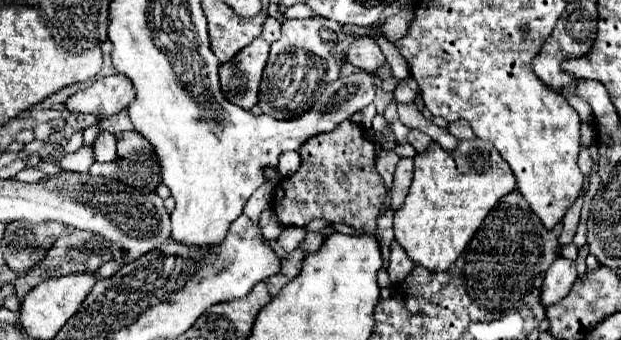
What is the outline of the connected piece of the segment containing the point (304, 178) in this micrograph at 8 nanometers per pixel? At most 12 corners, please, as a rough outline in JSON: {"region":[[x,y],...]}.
{"region":[[343,121],[277,183],[281,225],[373,233],[387,191],[375,145]]}

